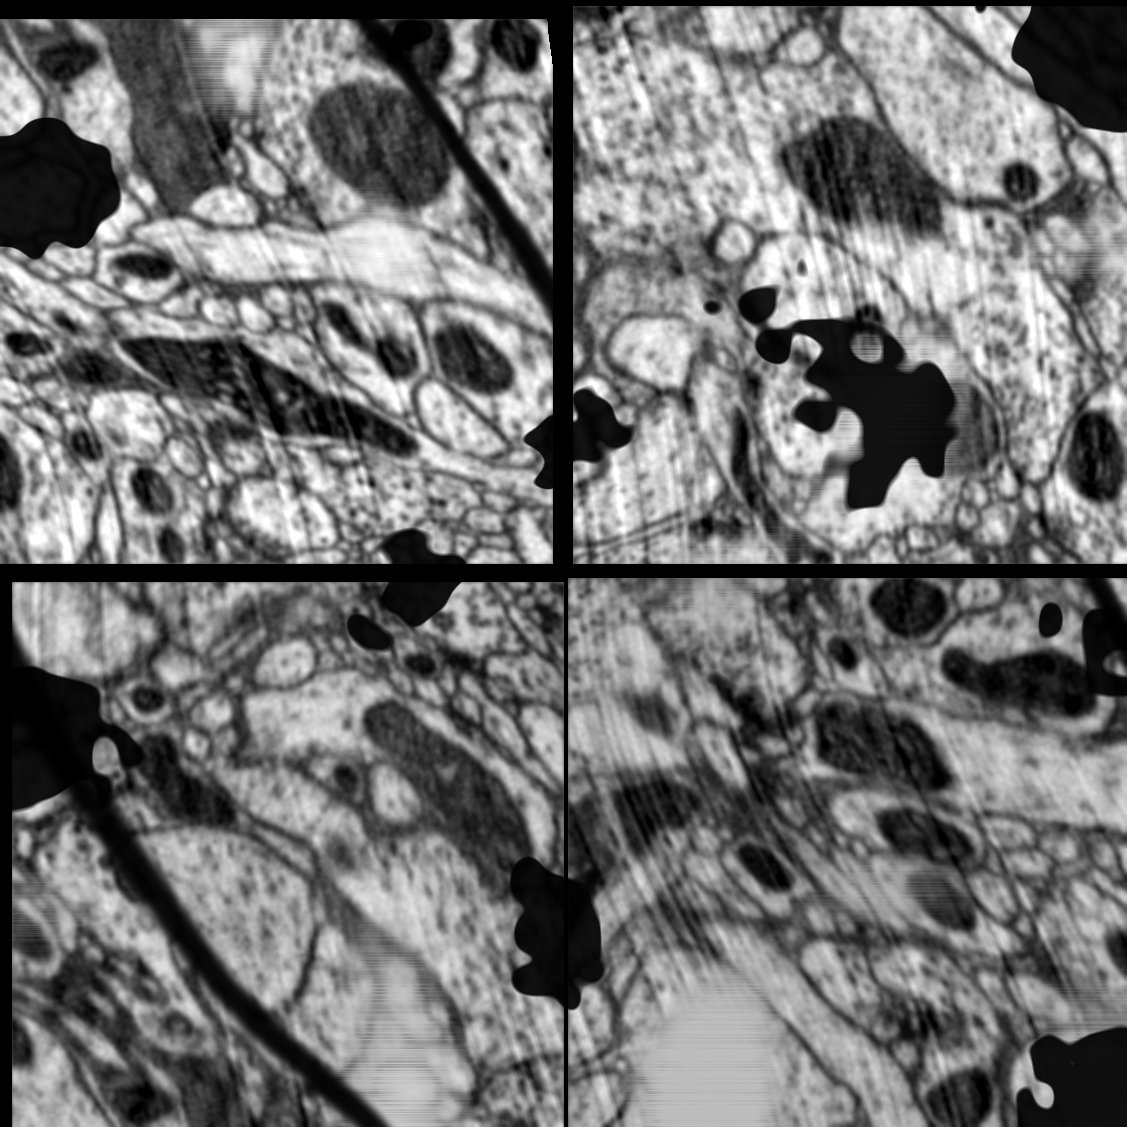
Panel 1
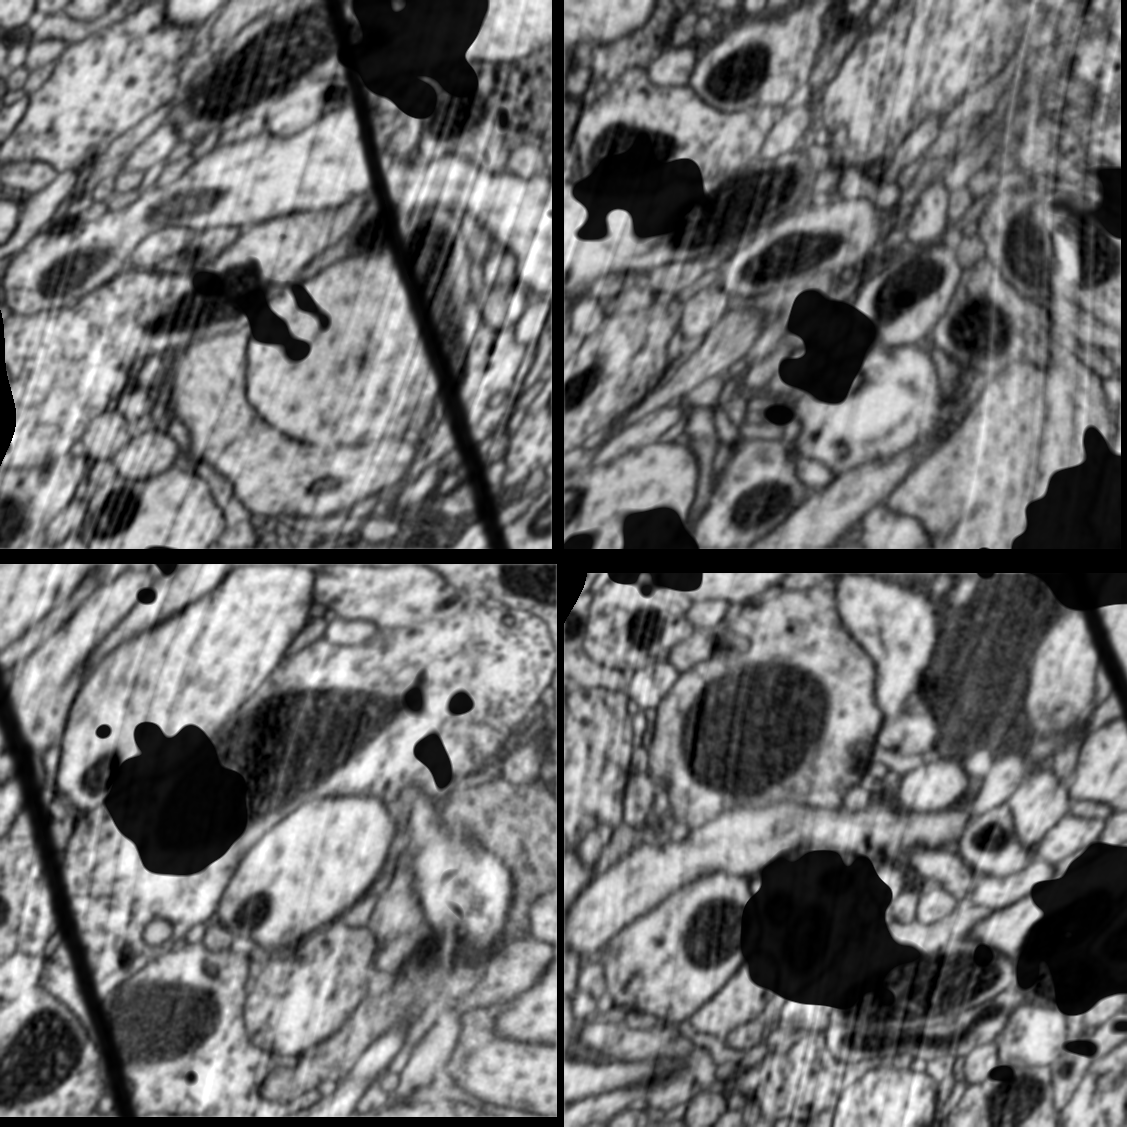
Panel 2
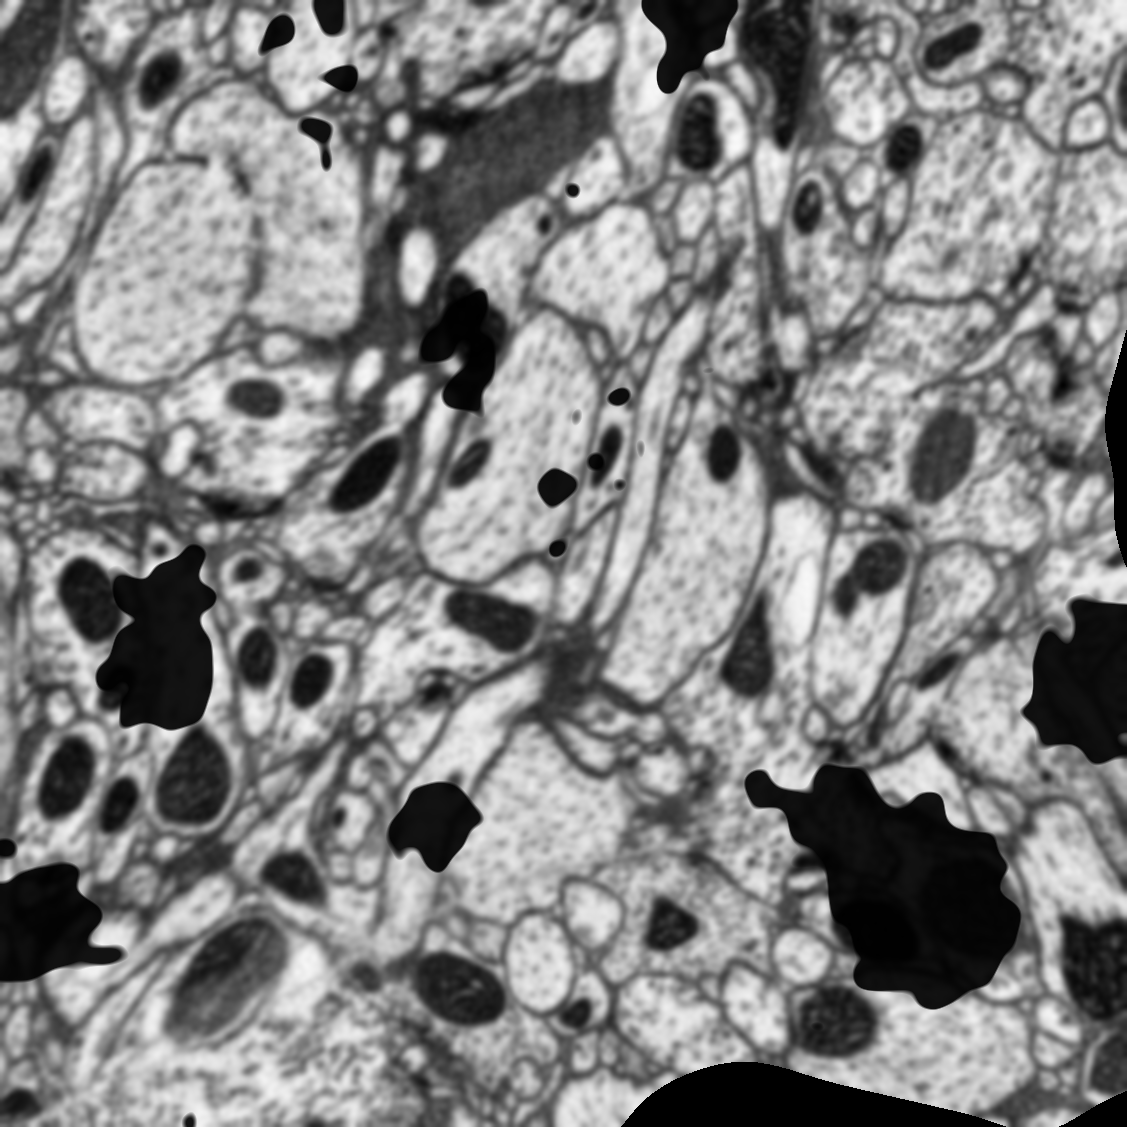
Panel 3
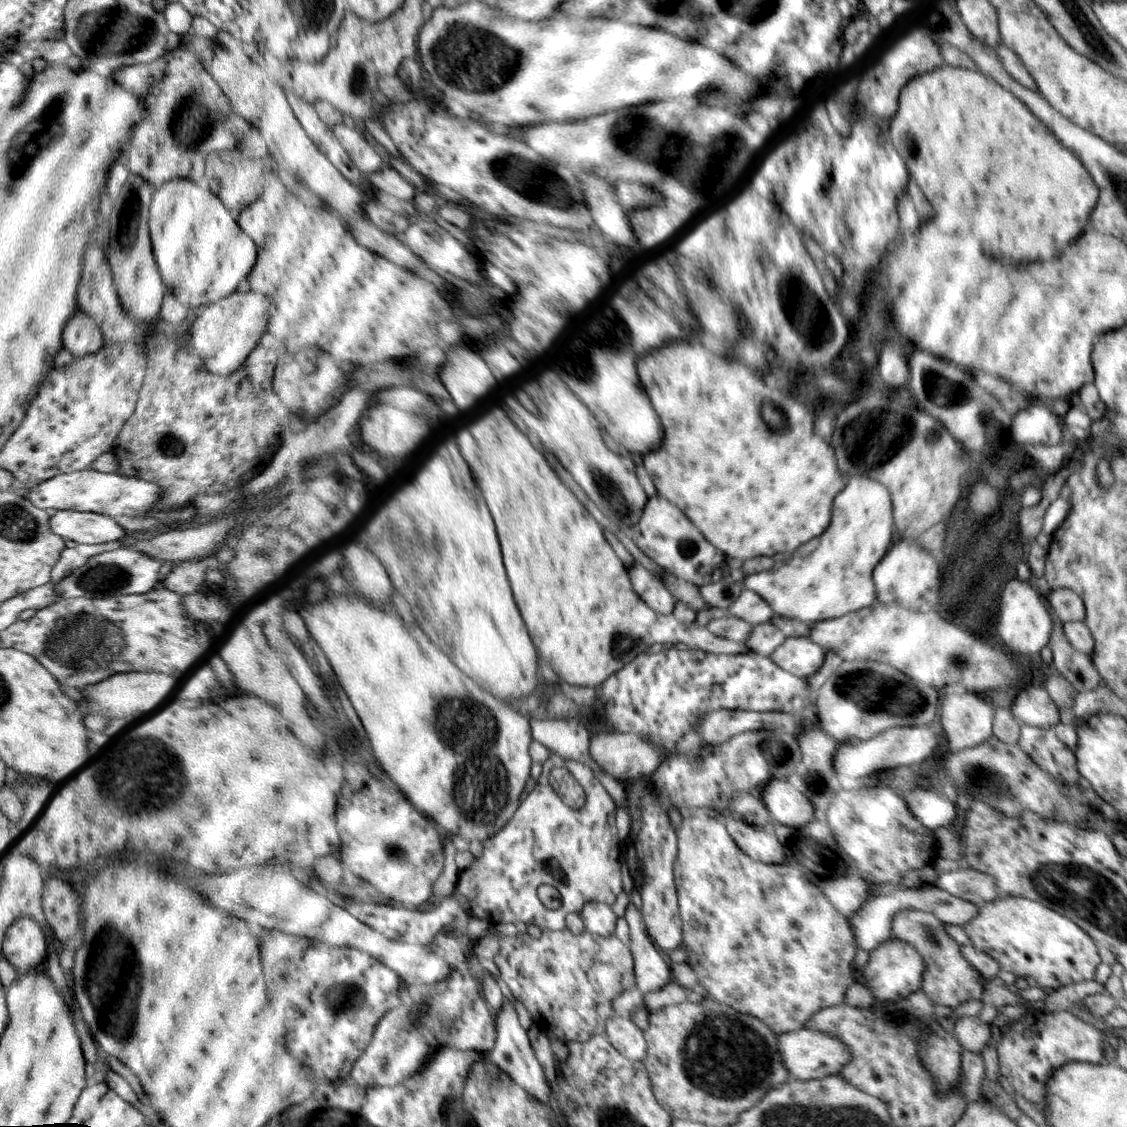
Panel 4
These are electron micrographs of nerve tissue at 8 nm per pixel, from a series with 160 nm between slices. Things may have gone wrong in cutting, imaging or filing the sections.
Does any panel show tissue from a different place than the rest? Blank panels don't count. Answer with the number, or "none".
none

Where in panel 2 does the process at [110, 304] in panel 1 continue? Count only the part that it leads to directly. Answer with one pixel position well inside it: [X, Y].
[998, 893]

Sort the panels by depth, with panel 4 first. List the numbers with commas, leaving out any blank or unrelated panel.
4, 3, 1, 2

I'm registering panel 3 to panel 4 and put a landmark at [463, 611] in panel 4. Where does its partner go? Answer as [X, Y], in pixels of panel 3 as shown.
[779, 647]

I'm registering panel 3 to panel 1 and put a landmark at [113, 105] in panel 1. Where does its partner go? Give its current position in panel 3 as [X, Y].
[496, 241]

